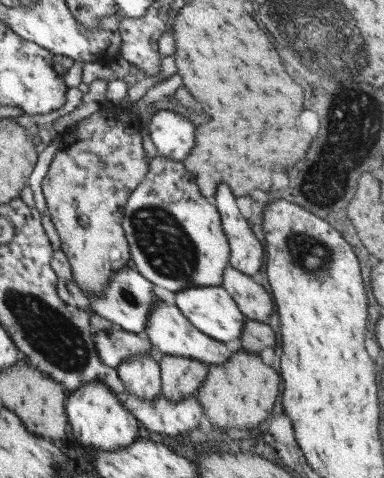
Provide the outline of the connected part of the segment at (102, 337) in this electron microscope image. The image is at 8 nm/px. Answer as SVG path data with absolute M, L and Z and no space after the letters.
M119 328L98 330L92 332L92 341L98 359L112 370L115 370L122 360L126 360L126 356L130 358L134 354L150 354L157 362L159 360L159 352L153 348L150 341L130 331Z

